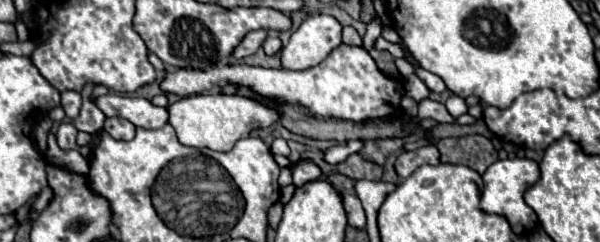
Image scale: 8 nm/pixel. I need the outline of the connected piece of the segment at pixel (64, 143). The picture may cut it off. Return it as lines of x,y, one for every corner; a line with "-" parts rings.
62,123
56,131
56,141
62,149
78,149
76,145
76,127
72,123

